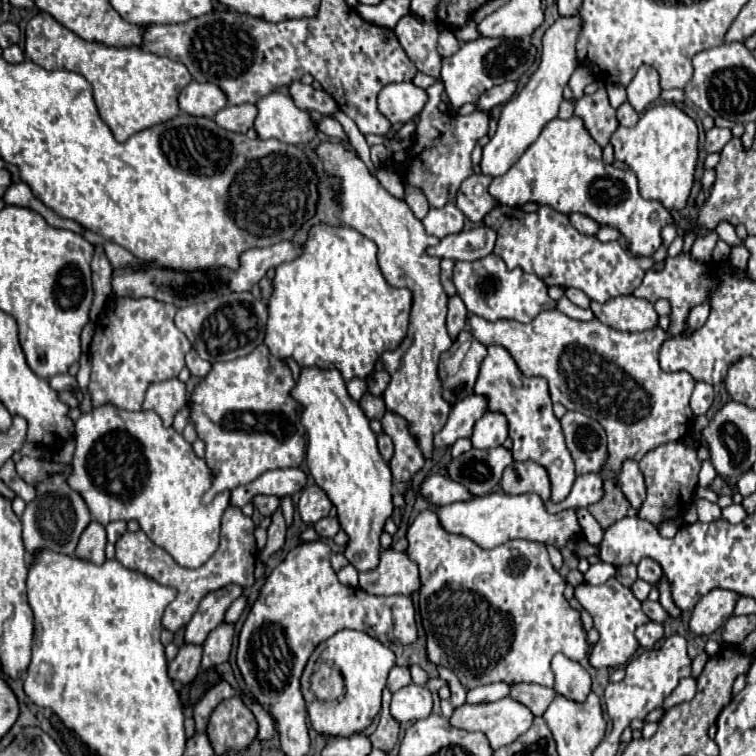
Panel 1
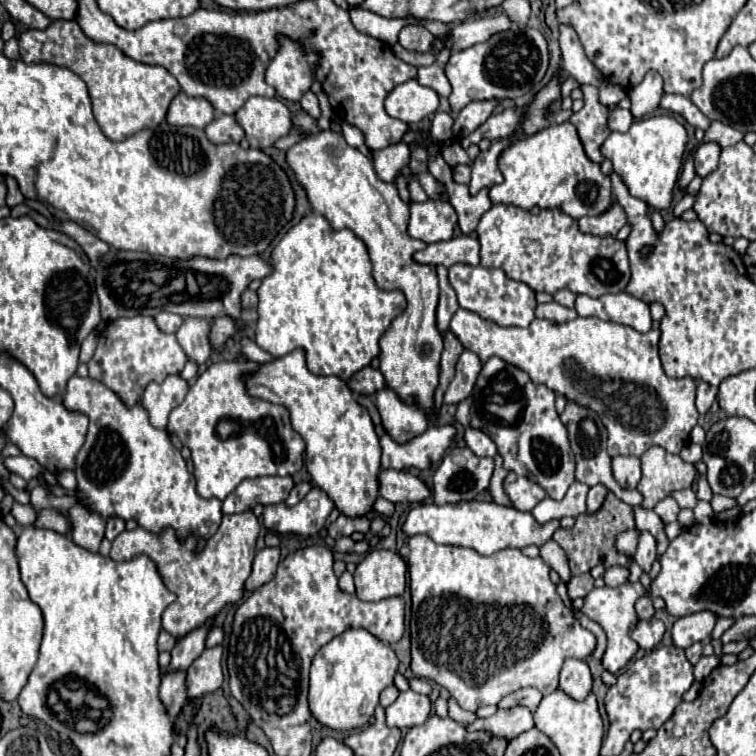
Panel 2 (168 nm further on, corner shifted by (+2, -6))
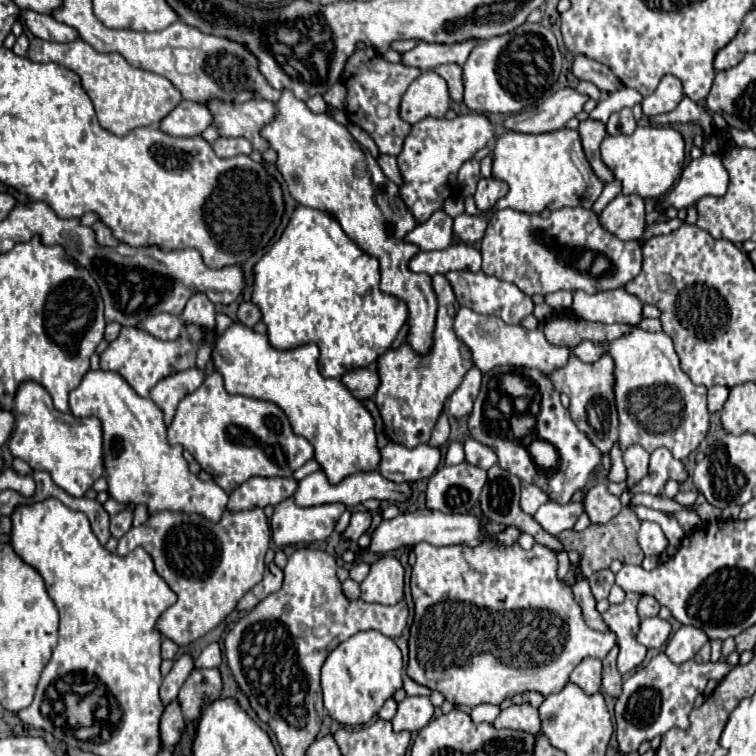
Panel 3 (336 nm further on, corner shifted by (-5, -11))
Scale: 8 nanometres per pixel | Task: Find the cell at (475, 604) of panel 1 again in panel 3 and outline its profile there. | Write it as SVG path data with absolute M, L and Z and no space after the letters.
M484 536L482 542L478 546L466 546L466 544L454 544L454 546L432 546L426 542L416 544L414 548L416 552L416 564L412 566L412 578L410 578L410 588L412 588L412 600L416 606L414 612L414 622L410 626L410 640L408 640L408 666L406 672L408 676L430 688L430 690L438 690L440 694L444 694L444 698L456 706L480 706L480 704L500 704L504 698L512 698L514 694L520 692L530 692L536 690L544 696L560 692L560 688L564 688L564 684L568 682L570 672L586 658L586 656L594 656L594 658L604 658L614 646L616 646L616 634L612 630L606 632L598 632L592 630L590 626L586 626L584 618L582 618L582 610L578 606L578 602L574 600L572 594L572 586L566 584L564 580L560 580L556 576L556 556L550 548L542 546L542 544L534 544L530 550L522 550L518 544L512 546L502 546L502 542L498 542L494 536Z

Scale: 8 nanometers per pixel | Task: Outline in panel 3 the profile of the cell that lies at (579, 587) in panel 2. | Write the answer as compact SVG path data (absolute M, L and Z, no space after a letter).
M608 568L606 570L598 570L588 578L588 582L590 582L592 594L596 596L596 600L602 600L602 598L608 598L608 594L610 594L610 588L614 584L614 574Z

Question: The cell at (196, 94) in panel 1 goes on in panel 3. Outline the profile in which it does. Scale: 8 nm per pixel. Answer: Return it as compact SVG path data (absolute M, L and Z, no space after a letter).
M182 100L166 118L160 120L160 130L170 136L200 136L212 124L212 114L204 104Z

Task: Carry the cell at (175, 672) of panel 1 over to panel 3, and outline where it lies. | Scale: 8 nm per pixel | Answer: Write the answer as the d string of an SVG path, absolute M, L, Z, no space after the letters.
M178 702L168 704L168 708L164 710L162 718L160 718L160 740L162 740L162 748L172 748L178 744L180 736L184 732L184 718L180 712Z

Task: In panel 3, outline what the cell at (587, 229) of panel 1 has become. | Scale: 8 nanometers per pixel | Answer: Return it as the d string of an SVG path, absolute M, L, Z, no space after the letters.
M620 194L604 208L600 222L620 240L640 240L646 228L644 200L638 194Z

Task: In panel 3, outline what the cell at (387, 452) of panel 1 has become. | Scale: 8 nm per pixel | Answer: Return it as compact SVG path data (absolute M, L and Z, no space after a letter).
M386 444L380 450L380 466L378 472L396 484L416 482L420 478L432 476L432 472L440 464L440 450L428 444L420 444L416 448L404 448L402 444Z

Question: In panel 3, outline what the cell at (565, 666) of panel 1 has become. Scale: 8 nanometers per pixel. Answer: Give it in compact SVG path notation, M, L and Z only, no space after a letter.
M584 658L570 674L570 682L578 684L586 694L596 694L600 690L600 680L602 680L602 660L598 658Z

